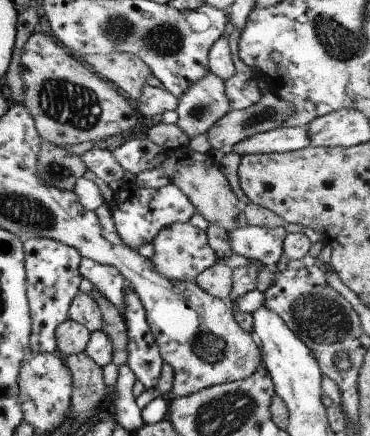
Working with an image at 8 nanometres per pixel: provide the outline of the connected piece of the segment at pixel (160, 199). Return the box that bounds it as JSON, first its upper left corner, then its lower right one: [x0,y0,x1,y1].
[107,183,196,248]

